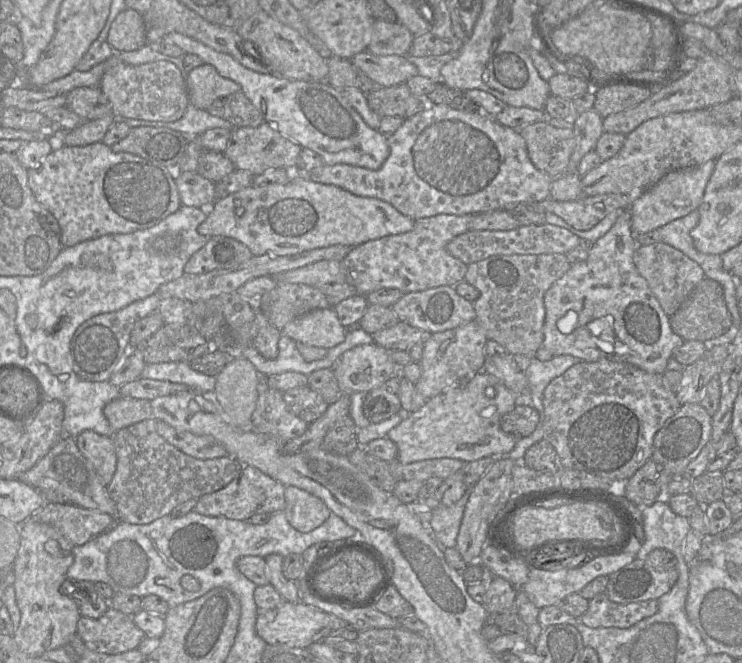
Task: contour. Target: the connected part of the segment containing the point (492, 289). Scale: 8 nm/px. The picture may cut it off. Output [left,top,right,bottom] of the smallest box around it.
[464,254,570,357]

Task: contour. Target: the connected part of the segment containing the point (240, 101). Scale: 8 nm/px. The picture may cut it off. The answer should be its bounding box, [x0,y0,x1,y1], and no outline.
[206,91,264,128]

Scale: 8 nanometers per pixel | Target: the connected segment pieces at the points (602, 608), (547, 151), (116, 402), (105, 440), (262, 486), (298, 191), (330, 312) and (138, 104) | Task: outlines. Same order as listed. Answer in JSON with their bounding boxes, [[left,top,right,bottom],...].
[[580,593,658,628],[519,120,575,178],[103,395,153,432],[76,430,117,487],[193,466,285,521],[197,171,415,256],[281,308,347,349],[99,54,190,122]]

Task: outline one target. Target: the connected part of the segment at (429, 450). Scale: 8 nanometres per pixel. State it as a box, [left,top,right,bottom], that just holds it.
[387,370,518,464]

